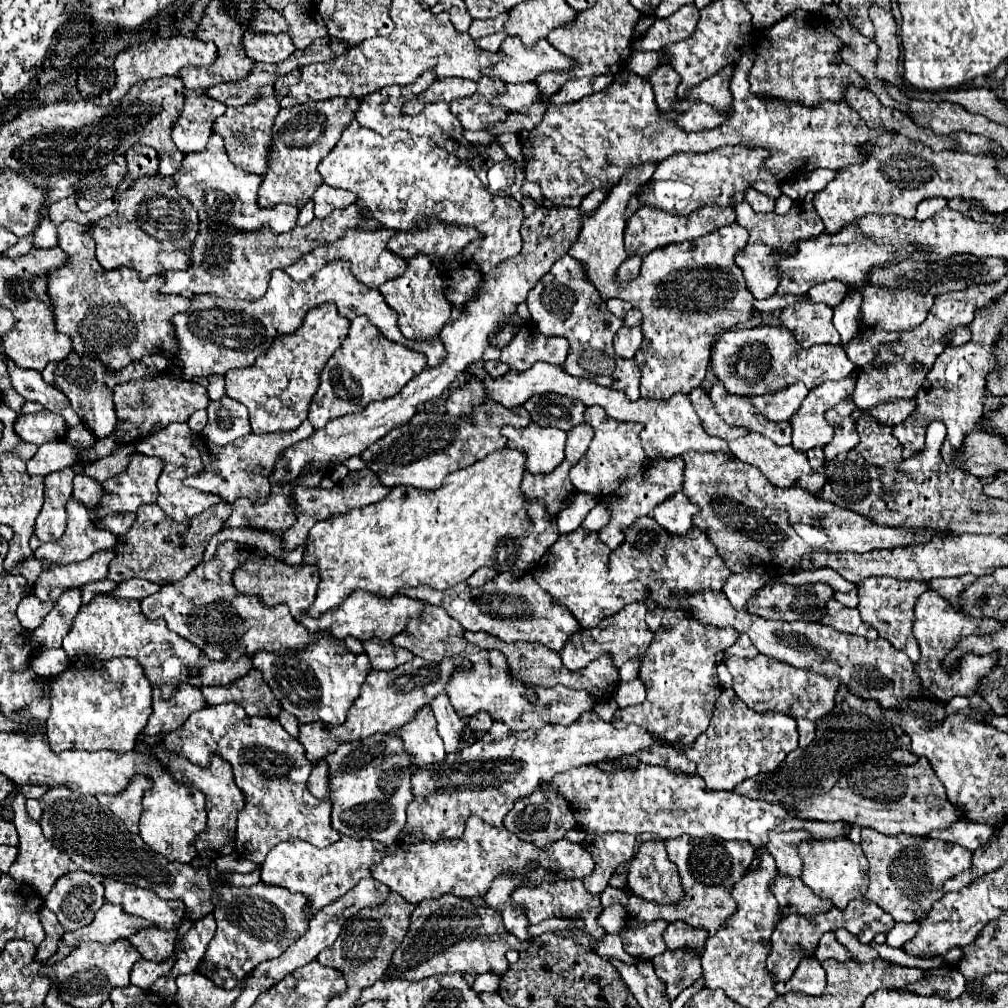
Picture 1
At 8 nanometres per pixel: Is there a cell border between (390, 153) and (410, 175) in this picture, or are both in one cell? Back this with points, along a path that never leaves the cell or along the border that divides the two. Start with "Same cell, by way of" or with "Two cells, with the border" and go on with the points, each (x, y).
Same cell, by way of (401, 168)

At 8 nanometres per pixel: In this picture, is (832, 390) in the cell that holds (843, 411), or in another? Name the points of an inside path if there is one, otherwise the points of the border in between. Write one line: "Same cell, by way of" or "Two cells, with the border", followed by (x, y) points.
Two cells, with the border (824, 446), (829, 444), (834, 435), (833, 427), (825, 419), (825, 411), (833, 408), (834, 404), (839, 403), (839, 401), (844, 400)

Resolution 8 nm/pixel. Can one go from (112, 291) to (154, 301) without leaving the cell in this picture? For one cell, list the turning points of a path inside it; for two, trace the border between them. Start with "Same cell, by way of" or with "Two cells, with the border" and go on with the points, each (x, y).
Same cell, by way of (133, 299)

